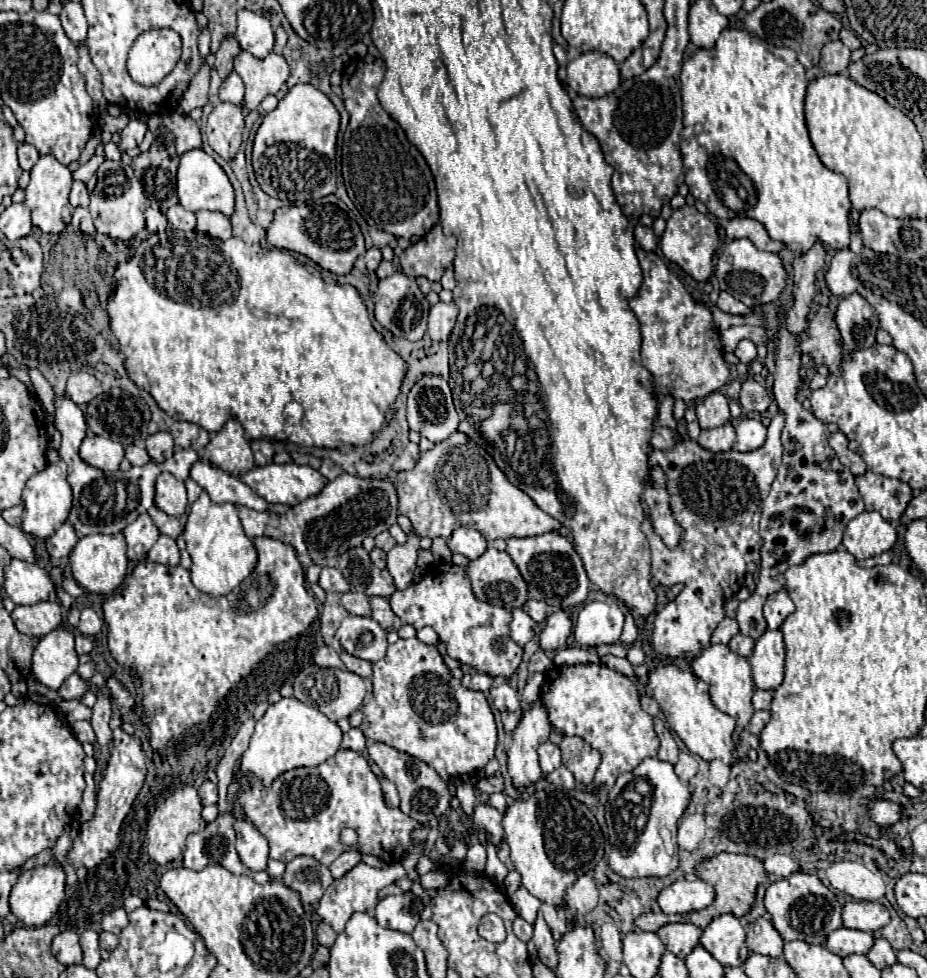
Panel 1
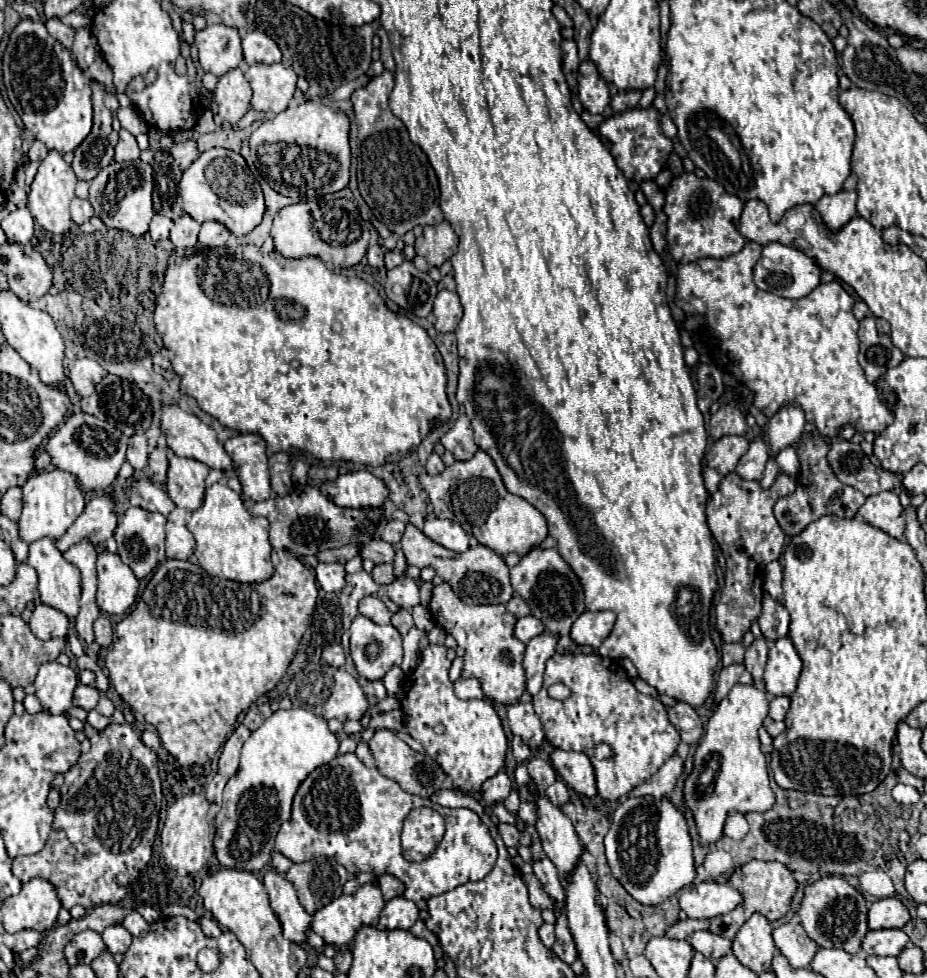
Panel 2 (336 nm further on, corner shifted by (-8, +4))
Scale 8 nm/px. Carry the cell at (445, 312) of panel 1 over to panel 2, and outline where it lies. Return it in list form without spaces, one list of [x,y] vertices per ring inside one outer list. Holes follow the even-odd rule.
[[[440,290],[434,300],[434,316],[434,326],[438,332],[454,332],[462,318],[462,304],[458,294],[450,290]]]

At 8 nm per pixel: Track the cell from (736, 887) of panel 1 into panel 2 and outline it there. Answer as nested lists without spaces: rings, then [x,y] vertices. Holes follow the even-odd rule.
[[[750,860],[750,862],[746,862],[744,866],[736,868],[734,874],[730,876],[730,884],[744,896],[744,902],[742,902],[742,904],[738,904],[732,912],[728,912],[728,914],[724,914],[724,916],[710,918],[710,920],[692,920],[692,918],[678,920],[674,926],[670,926],[670,928],[666,930],[666,936],[668,936],[668,938],[684,940],[684,938],[688,938],[692,932],[696,932],[696,930],[710,930],[710,932],[714,932],[714,934],[720,934],[720,936],[732,940],[732,938],[736,936],[736,930],[738,930],[754,912],[760,912],[760,914],[766,916],[770,922],[782,918],[782,916],[788,912],[792,894],[796,892],[796,880],[794,880],[792,872],[790,872],[784,864],[780,864],[780,862],[764,862],[764,860]]]

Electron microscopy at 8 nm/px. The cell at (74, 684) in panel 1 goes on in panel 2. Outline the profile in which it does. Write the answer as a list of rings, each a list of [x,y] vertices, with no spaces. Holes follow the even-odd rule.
[[[78,684],[74,690],[74,706],[80,706],[84,710],[92,710],[98,704],[100,692],[94,686],[84,686]]]

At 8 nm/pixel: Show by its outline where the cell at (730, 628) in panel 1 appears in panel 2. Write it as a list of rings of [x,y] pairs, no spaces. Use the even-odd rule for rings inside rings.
[[[724,644],[722,646],[722,664],[728,666],[732,662],[742,662],[744,660],[744,644]]]

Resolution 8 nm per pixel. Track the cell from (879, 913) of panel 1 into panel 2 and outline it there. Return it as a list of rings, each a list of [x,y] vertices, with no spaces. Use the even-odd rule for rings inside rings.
[[[882,898],[876,900],[868,910],[868,928],[902,928],[910,920],[906,906],[898,898]]]

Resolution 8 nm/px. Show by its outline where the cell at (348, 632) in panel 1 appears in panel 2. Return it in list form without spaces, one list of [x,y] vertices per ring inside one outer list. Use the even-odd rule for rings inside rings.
[[[358,614],[350,626],[350,652],[356,670],[366,680],[382,680],[390,666],[402,662],[402,636],[392,626],[380,626]]]

